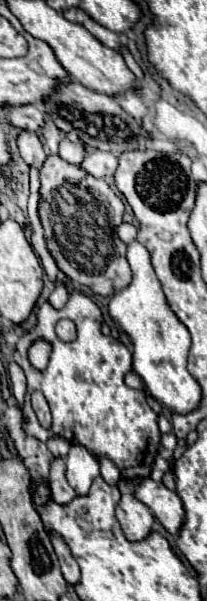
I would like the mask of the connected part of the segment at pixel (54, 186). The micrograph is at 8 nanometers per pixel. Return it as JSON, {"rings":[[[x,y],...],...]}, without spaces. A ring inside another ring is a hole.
{"rings":[[[48,156],[40,170],[38,216],[48,250],[70,280],[92,288],[100,296],[112,296],[130,284],[132,272],[126,262],[126,244],[118,238],[124,204],[104,180],[86,174],[58,156]]]}

